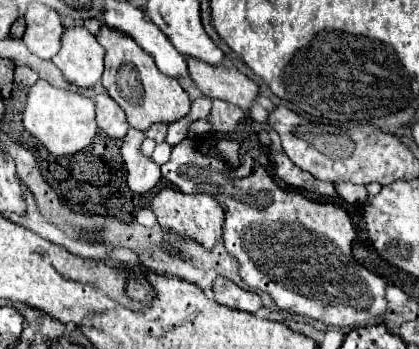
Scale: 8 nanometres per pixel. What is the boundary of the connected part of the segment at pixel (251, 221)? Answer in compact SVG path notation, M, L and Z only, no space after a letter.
M182 140L178 146L174 146L170 160L162 166L162 176L184 194L206 192L218 200L224 210L224 246L232 256L238 258L242 280L246 280L246 284L252 288L268 292L278 308L292 314L310 316L336 328L360 326L366 320L384 314L386 282L352 258L350 244L356 238L356 230L350 216L342 208L334 204L318 204L300 192L280 188L254 160L242 160L238 168L232 168L222 158L204 156L194 148L192 140Z

